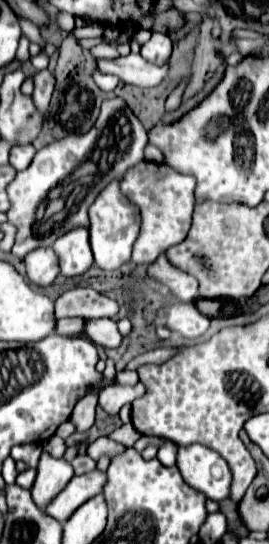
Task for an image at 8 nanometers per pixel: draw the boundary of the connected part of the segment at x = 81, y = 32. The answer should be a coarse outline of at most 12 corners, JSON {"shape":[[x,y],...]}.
{"shape":[[94,23],[75,27],[69,35],[78,39],[98,38],[105,26]]}

